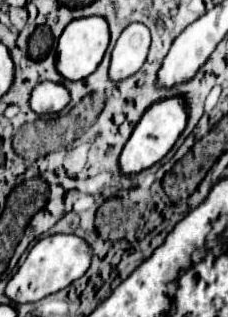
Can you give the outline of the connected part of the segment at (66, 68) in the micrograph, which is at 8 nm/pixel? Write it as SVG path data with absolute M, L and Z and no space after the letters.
M101 16L77 18L69 22L57 42L57 72L65 80L83 80L95 72L109 44L109 26Z

